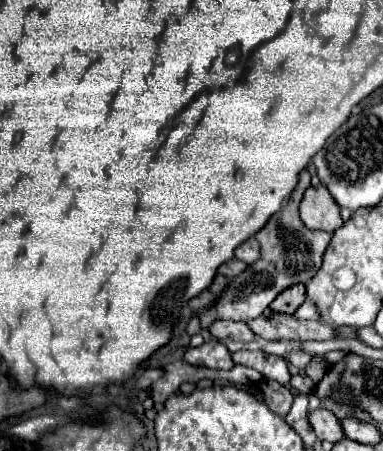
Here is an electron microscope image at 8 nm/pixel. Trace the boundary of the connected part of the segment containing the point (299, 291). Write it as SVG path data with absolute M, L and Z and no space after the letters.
M291 286L289 290L283 290L273 302L271 302L271 310L273 312L283 312L283 314L293 314L301 302L305 300L305 286Z

